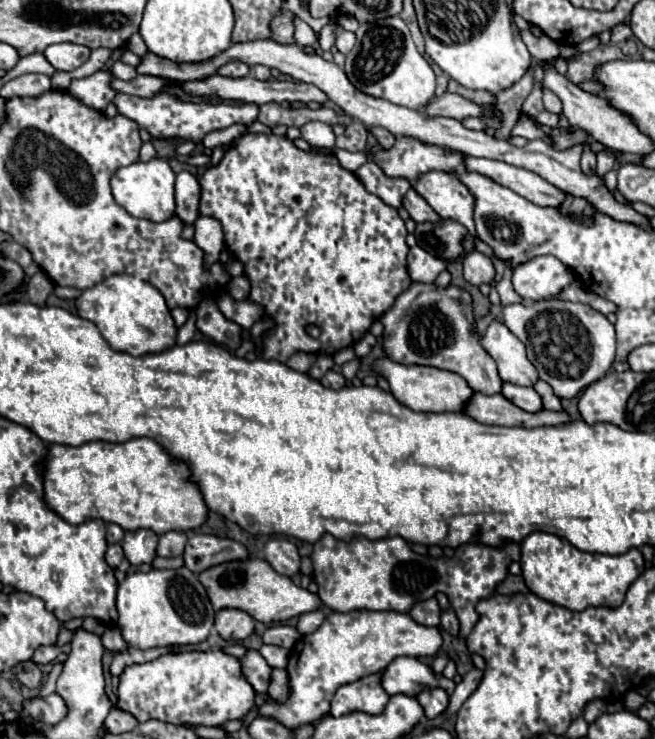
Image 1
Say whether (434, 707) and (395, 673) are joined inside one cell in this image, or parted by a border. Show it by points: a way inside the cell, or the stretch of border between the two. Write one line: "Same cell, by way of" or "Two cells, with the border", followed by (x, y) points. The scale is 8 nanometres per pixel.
Two cells, with the border (417, 697), (418, 694), (421, 694), (424, 690), (429, 689), (444, 689), (445, 692), (447, 692), (447, 694), (451, 696)

